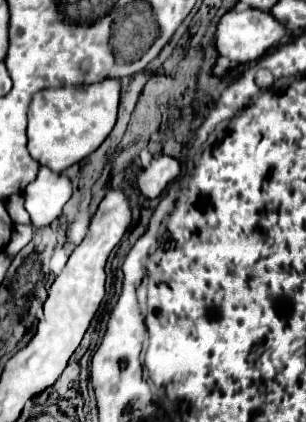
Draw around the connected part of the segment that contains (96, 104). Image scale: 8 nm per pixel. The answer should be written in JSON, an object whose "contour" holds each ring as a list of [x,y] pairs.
{"contour":[[[114,78],[82,84],[40,90],[28,104],[28,152],[52,172],[64,172],[72,164],[92,154],[116,124],[120,104],[120,82]]]}

